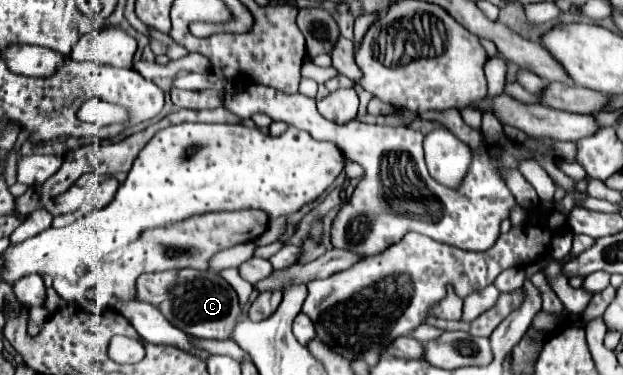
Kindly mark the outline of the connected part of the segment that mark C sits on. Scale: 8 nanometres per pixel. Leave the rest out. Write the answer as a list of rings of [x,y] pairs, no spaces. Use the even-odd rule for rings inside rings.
[[[154,272],[142,274],[136,280],[136,300],[154,304],[170,324],[196,338],[228,338],[240,318],[240,304],[236,292],[216,272]]]

